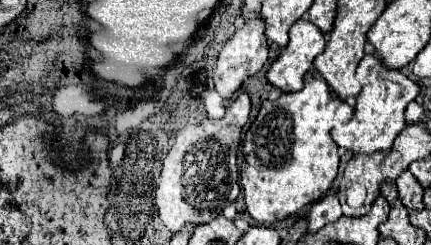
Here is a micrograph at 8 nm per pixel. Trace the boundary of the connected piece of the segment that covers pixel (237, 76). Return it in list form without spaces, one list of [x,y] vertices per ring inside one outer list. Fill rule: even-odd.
[[[254,19],[250,23],[244,23],[244,27],[238,29],[230,41],[226,41],[226,45],[222,47],[222,51],[220,51],[218,59],[216,59],[216,69],[214,69],[216,91],[224,99],[232,99],[234,93],[242,87],[242,83],[250,75],[256,75],[264,67],[266,61],[268,61],[268,41],[264,37],[262,19]]]

